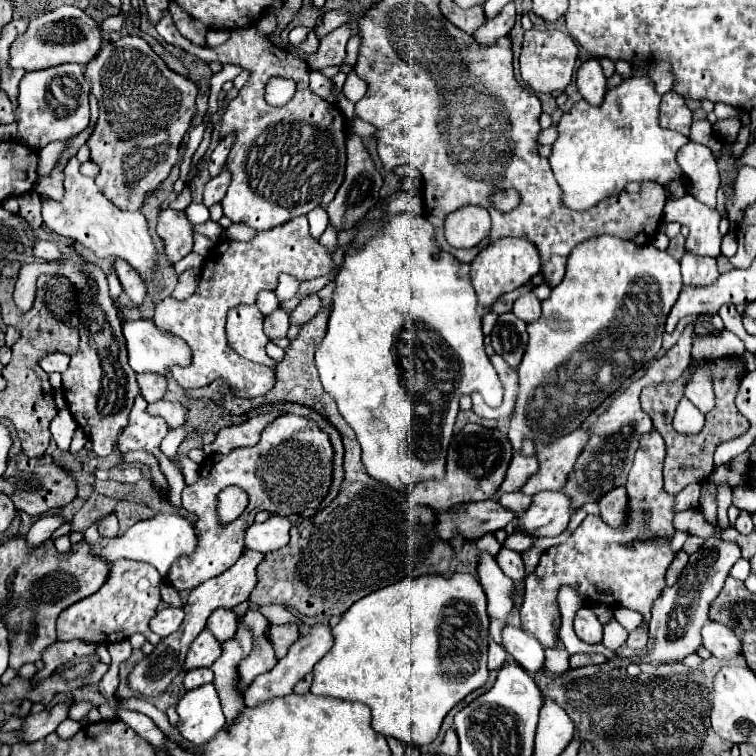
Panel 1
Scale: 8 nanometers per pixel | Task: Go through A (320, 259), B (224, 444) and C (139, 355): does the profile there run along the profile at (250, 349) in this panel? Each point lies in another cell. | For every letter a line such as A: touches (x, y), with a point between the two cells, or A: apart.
A: touches (231, 348)
B: apart
C: apart

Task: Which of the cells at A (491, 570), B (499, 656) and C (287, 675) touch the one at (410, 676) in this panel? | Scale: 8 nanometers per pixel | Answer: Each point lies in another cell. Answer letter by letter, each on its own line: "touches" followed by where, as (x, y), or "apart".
A: touches (485, 596)
B: touches (487, 654)
C: touches (326, 652)

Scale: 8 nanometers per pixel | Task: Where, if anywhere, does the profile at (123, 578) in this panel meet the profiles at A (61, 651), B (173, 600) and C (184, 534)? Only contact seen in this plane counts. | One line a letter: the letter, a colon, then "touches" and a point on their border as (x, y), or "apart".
A: touches (79, 640)
B: touches (159, 591)
C: touches (155, 568)

